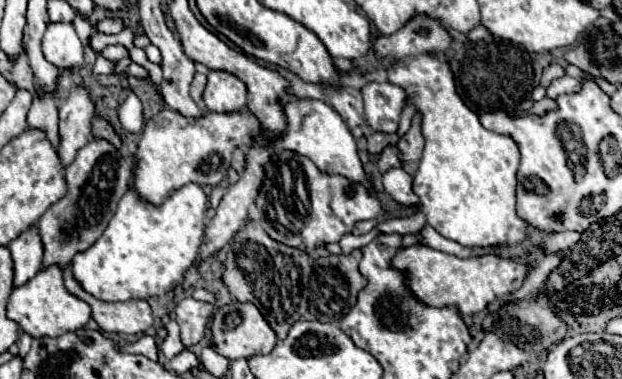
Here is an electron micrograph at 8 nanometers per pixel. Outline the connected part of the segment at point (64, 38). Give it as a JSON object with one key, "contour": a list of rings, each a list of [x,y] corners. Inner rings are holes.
{"contour":[[[49,23],[43,35],[43,55],[57,69],[83,67],[83,43],[71,23]]]}

